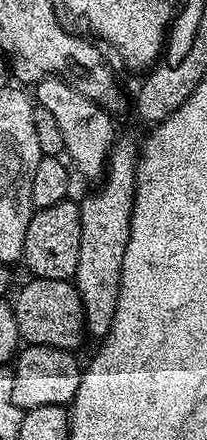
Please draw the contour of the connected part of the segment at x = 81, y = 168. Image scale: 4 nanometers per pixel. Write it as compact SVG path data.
M57 75L41 79L33 88L32 95L37 106L48 109L52 113L52 117L56 117L56 126L60 129L60 137L64 137L66 146L64 155L72 164L73 170L77 174L79 171L86 179L101 180L102 176L106 174L110 151L116 142L114 123L110 120L113 119L111 112L96 101L84 97L84 93L72 89L72 85L68 85L68 81L59 79Z

